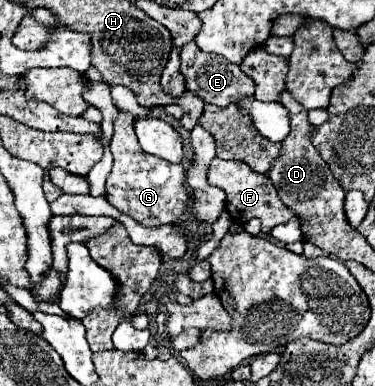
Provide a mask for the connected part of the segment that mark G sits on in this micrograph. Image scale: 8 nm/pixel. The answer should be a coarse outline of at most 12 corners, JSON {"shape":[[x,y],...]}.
{"shape":[[119,114],[105,198],[141,226],[185,226],[185,170]]}

